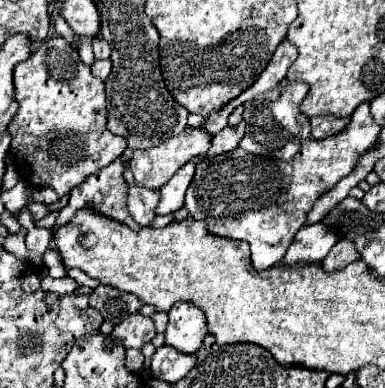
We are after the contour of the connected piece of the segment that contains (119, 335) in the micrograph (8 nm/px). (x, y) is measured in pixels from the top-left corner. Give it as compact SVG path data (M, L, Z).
M133 313L131 317L127 317L125 321L121 321L119 325L113 327L111 337L115 343L123 345L125 349L129 349L129 347L141 349L145 343L149 343L155 337L155 327L149 317Z

